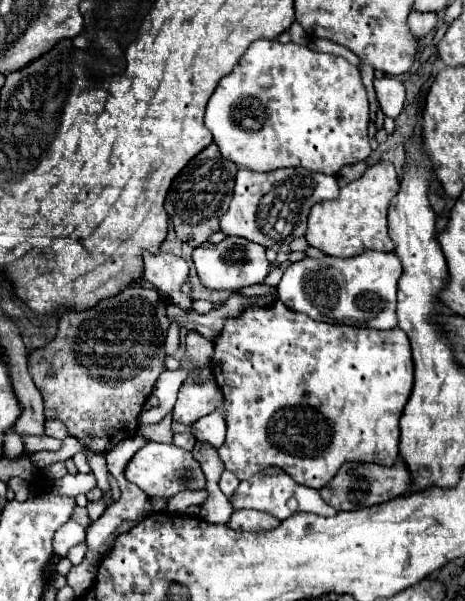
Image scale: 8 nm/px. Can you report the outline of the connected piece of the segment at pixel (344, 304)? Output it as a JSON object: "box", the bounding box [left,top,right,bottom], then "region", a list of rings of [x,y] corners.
{"box":[278,251,402,329],"region":[[[366,251],[350,259],[322,257],[322,259],[302,259],[292,263],[280,283],[278,297],[292,309],[310,315],[312,319],[324,323],[352,323],[356,327],[370,329],[394,329],[396,319],[396,291],[398,279],[402,275],[402,265],[394,253]]]}

